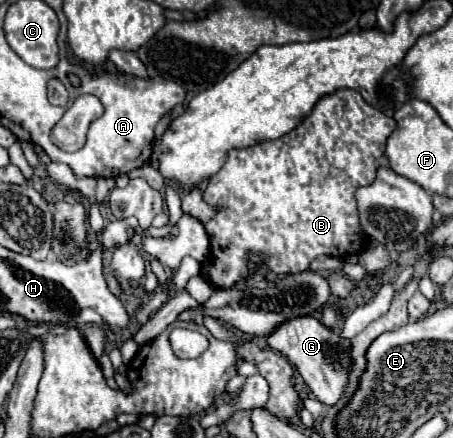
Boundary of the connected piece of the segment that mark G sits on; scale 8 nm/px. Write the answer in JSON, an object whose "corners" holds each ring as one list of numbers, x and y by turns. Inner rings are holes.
{"corners":[[297,316,293,320,285,320,285,324,279,324,267,336,267,346,283,354,289,360,289,364,297,368,297,372,303,376,317,400,321,400,327,406,339,400,341,390,347,382,347,368,351,364,349,340,341,340,339,330,327,330,319,324,319,320,311,316]]}

